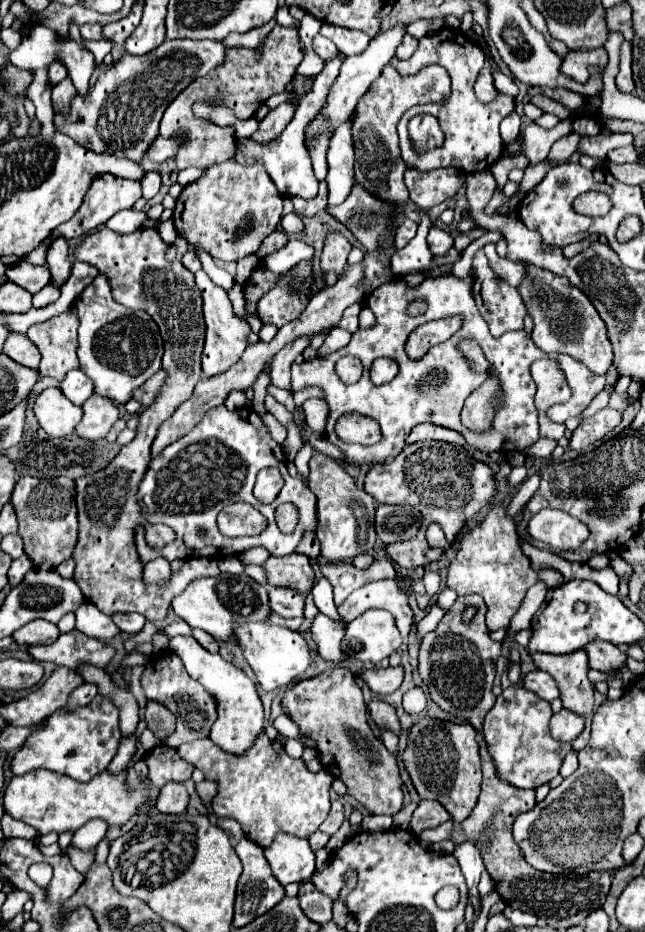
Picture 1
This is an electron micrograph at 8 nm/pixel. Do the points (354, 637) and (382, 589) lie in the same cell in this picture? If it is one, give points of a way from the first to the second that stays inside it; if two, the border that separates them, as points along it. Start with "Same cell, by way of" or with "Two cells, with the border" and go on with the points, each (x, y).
Two cells, with the border (344, 624), (352, 622), (367, 610), (385, 609), (395, 617), (397, 628), (402, 633), (402, 637)

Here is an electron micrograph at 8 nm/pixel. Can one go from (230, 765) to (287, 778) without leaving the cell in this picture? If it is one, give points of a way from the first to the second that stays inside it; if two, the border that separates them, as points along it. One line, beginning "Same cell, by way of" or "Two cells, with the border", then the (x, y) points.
Same cell, by way of (255, 786)

